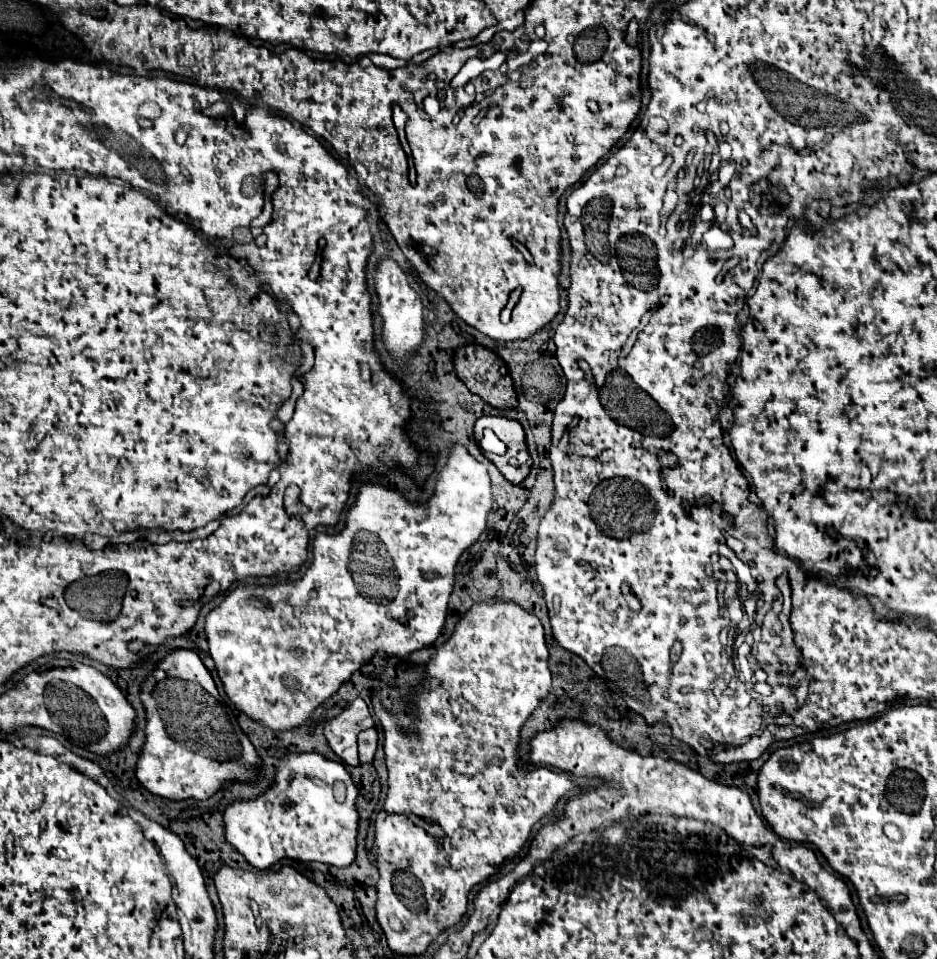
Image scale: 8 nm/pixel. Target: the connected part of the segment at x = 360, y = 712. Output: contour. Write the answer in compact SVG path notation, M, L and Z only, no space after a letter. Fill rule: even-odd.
M355 699L341 715L331 719L325 725L325 737L329 747L341 757L341 761L349 767L357 767L357 735L363 729L373 727L373 717L363 699Z

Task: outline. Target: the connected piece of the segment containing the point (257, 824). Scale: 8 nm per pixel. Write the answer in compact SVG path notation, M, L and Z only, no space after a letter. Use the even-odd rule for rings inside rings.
M287 753L287 757L281 759L281 765L279 765L279 771L277 771L277 777L275 777L275 785L273 785L265 795L261 795L261 797L257 797L257 799L253 799L253 801L235 801L235 803L231 803L231 805L225 809L225 813L223 813L223 817L225 817L225 837L227 837L227 841L229 841L233 847L237 847L237 851L239 851L255 869L269 869L271 865L275 865L277 861L281 861L281 859L285 859L285 857L287 857L287 859L305 861L305 863L309 863L309 861L319 861L319 863L327 863L327 865L333 865L333 867L347 867L347 865L351 865L351 861L355 861L355 847L357 847L357 831L359 831L359 813L357 813L357 807L355 807L357 795L359 795L359 791L357 791L357 787L353 785L351 775L347 773L345 765L341 765L341 763L337 763L337 761L329 761L329 759L325 759L325 757L317 755L317 753ZM337 781L343 781L345 787L347 787L347 791L345 791L345 801L337 801L337 799L335 799L333 787L335 787Z

